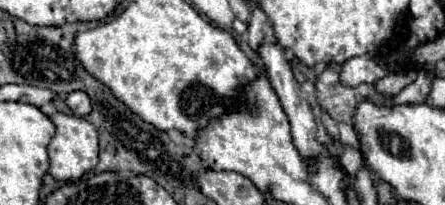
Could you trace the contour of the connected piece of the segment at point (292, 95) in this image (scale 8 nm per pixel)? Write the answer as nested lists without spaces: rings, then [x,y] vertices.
[[[261,44],[257,48],[261,60],[265,62],[265,70],[267,70],[267,76],[271,80],[271,86],[275,90],[275,94],[279,96],[279,102],[283,106],[283,112],[287,114],[289,122],[291,122],[291,134],[293,134],[293,142],[297,144],[297,150],[301,152],[301,156],[309,158],[309,156],[317,156],[317,152],[323,152],[323,144],[315,138],[315,116],[313,116],[313,110],[311,106],[307,104],[307,100],[303,98],[301,90],[299,90],[299,82],[293,78],[293,72],[291,72],[291,64],[289,60],[285,58],[283,54],[283,48],[279,44]]]

